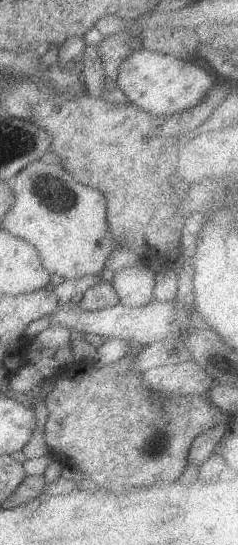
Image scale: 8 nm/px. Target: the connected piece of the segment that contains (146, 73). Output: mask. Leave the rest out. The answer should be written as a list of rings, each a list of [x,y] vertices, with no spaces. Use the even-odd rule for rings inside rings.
[[[144,48],[132,53],[119,68],[114,82],[138,108],[153,115],[166,116],[193,107],[212,86],[212,78],[204,70],[206,66],[186,58],[175,57]]]

